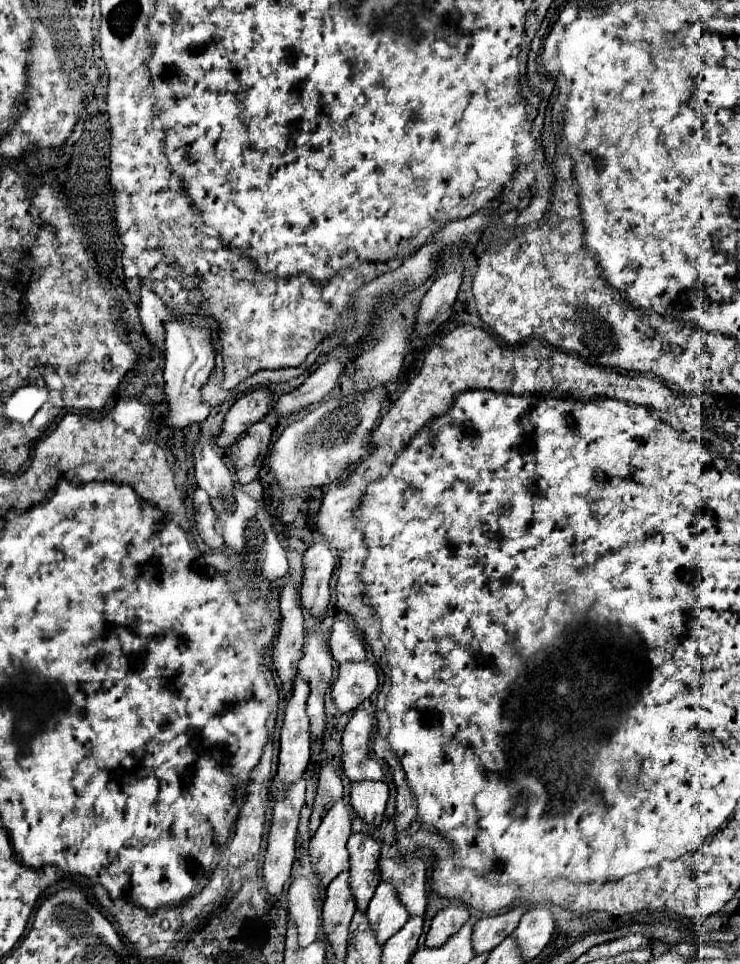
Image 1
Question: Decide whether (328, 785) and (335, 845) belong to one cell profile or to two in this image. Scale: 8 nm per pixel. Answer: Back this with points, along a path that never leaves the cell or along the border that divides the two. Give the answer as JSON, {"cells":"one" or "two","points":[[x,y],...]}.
{"cells":"two","points":[[312,835],[321,825],[321,820],[325,817],[326,811],[338,799],[342,799]]}

